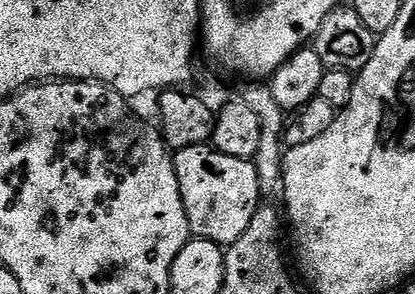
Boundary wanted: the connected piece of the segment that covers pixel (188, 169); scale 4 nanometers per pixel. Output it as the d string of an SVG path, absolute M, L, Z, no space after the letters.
M212 144L185 147L173 153L175 175L179 179L183 207L194 238L213 241L219 246L228 247L245 234L247 227L251 227L251 221L255 219L263 201L261 198L261 177L257 174L257 169L253 164L252 160L244 161L235 155L223 155L219 150L213 148Z

